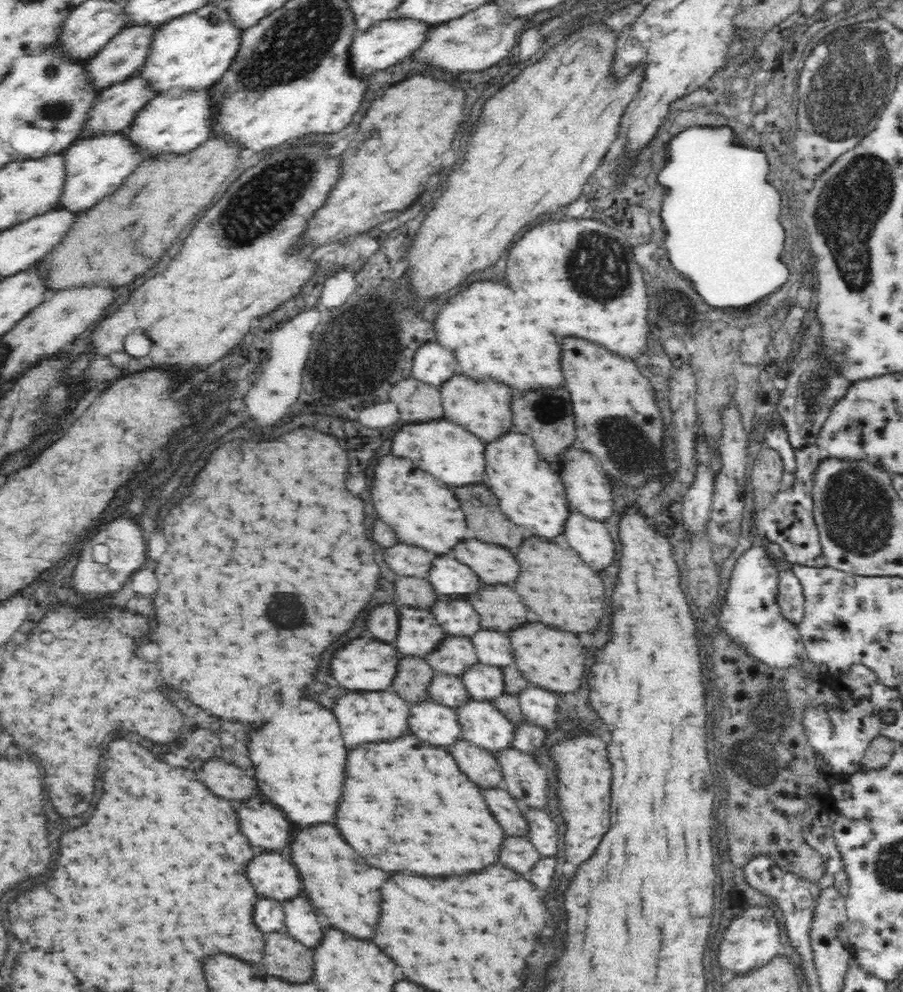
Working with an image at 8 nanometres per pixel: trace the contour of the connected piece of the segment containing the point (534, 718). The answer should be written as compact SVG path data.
M528 688L520 694L519 701L527 721L548 730L554 730L558 726L558 696L554 692Z

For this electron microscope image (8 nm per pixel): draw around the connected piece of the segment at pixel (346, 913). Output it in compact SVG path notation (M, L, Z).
M332 824L300 830L296 844L292 844L292 860L302 874L304 888L316 910L328 916L332 926L356 938L374 938L380 912L380 888L390 878L388 872L368 866Z

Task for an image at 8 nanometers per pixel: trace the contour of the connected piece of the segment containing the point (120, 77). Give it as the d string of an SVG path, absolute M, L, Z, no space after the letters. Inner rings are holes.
M134 24L134 26L123 27L123 30L109 44L102 47L94 58L88 62L89 72L93 74L96 89L105 89L112 83L126 80L131 75L135 75L142 69L150 56L153 43L161 26L149 26L149 24Z

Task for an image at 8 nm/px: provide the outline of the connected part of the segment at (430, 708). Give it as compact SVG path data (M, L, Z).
M424 702L412 708L412 732L434 746L452 746L463 738L458 712L443 704Z

